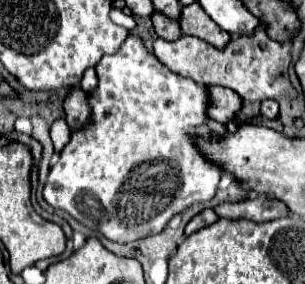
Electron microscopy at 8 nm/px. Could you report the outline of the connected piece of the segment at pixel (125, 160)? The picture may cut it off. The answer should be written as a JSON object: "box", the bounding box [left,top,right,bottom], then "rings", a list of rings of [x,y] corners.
{"box":[44,35,222,243],"rings":[[[128,35],[126,41],[120,45],[120,49],[114,55],[106,55],[98,65],[96,65],[96,73],[98,73],[98,85],[92,93],[88,93],[88,105],[90,105],[90,119],[84,127],[72,131],[68,145],[60,151],[60,159],[58,163],[50,169],[48,181],[44,185],[44,199],[56,207],[56,209],[64,209],[66,213],[70,213],[76,221],[80,221],[82,225],[100,231],[104,237],[108,237],[110,241],[118,241],[118,243],[130,243],[142,237],[150,237],[160,233],[166,223],[170,221],[172,215],[186,211],[192,203],[198,201],[208,201],[216,195],[218,183],[220,183],[220,175],[222,169],[218,163],[212,163],[210,159],[204,157],[204,153],[200,153],[200,149],[196,147],[198,139],[214,139],[216,133],[214,131],[196,131],[196,127],[204,125],[208,121],[208,107],[210,107],[210,89],[206,85],[196,83],[190,77],[182,77],[174,71],[170,71],[168,67],[164,67],[146,47],[144,41],[136,35]]]}

